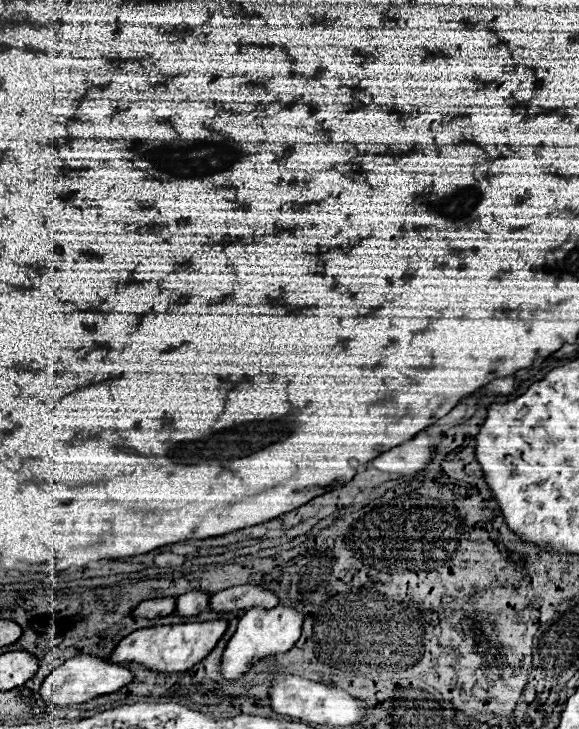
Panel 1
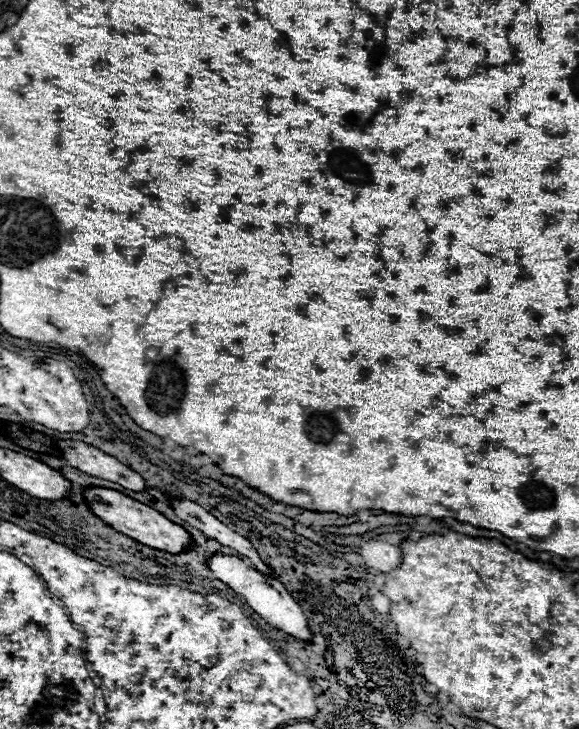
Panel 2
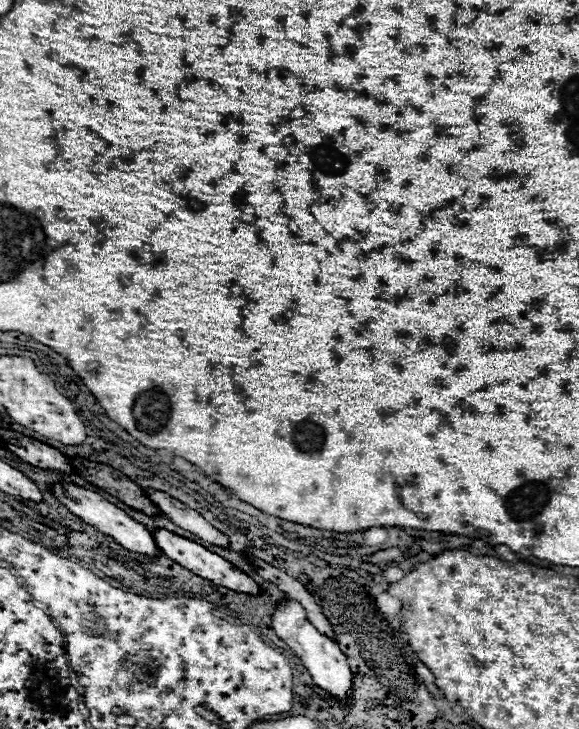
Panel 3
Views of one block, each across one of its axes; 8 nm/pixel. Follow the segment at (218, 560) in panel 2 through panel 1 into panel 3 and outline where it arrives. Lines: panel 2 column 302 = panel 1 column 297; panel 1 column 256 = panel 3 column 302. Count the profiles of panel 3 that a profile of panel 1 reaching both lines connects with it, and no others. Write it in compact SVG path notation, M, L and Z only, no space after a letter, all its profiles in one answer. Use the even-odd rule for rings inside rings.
M282 600L276 608L276 612L272 614L272 628L278 634L278 638L282 638L294 652L296 656L304 662L306 670L310 672L310 676L314 678L314 684L320 686L322 690L330 692L334 698L338 700L346 700L350 696L350 688L352 688L352 670L346 662L346 656L342 654L342 650L338 648L338 644L328 638L326 634L320 634L306 618L304 608L294 602L294 600Z

